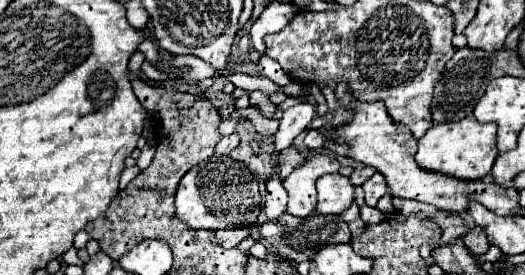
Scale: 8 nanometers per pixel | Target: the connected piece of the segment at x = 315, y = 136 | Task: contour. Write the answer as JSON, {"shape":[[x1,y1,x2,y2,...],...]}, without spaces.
{"shape":[[312,129,312,131,308,131,308,133,306,133,304,143,306,143,306,147,308,147,308,149,316,151,316,149,320,149,320,147,322,147,322,143,324,143,324,141,328,141,328,139,330,139,330,137,326,137,322,131]]}

